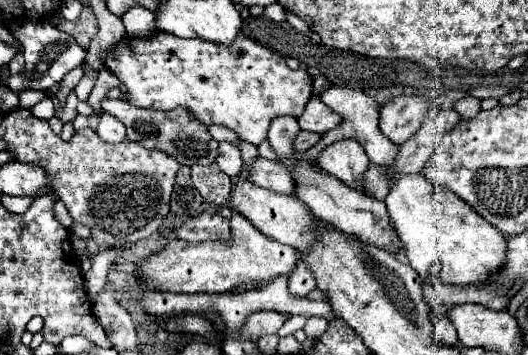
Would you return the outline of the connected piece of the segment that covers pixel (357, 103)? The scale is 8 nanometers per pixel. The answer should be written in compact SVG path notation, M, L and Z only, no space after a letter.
M331 86L331 88L327 88L327 94L321 94L319 98L321 98L321 102L325 102L333 112L337 112L337 114L341 116L341 124L335 126L333 130L325 132L323 138L321 138L311 150L297 152L295 158L315 160L315 158L321 154L321 150L327 148L329 144L349 138L349 140L357 140L357 142L365 148L369 160L371 160L375 166L387 166L387 168L389 168L389 166L395 164L397 154L399 154L399 146L393 144L391 140L387 140L387 138L381 134L381 130L379 130L379 112L381 112L381 106L379 106L371 96L367 96L367 94L361 92L361 90L347 88L347 86L343 86L343 88L341 88L341 86Z

